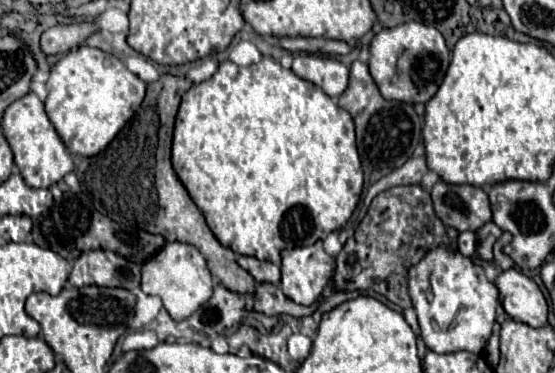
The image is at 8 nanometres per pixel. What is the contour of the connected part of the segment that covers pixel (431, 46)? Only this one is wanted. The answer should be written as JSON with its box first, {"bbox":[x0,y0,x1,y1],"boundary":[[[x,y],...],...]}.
{"bbox":[370,22,450,104],"boundary":[[[406,22],[396,28],[384,28],[370,42],[370,74],[386,100],[400,100],[410,104],[426,104],[438,92],[446,70],[450,66],[450,54],[446,42],[434,26],[420,22]]]}

